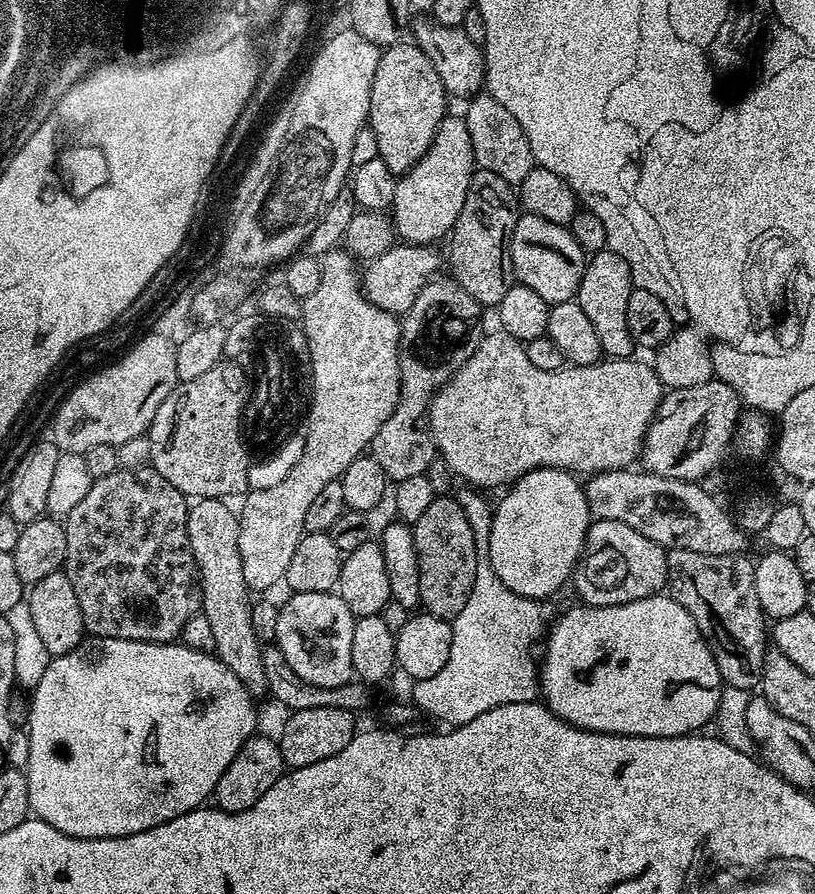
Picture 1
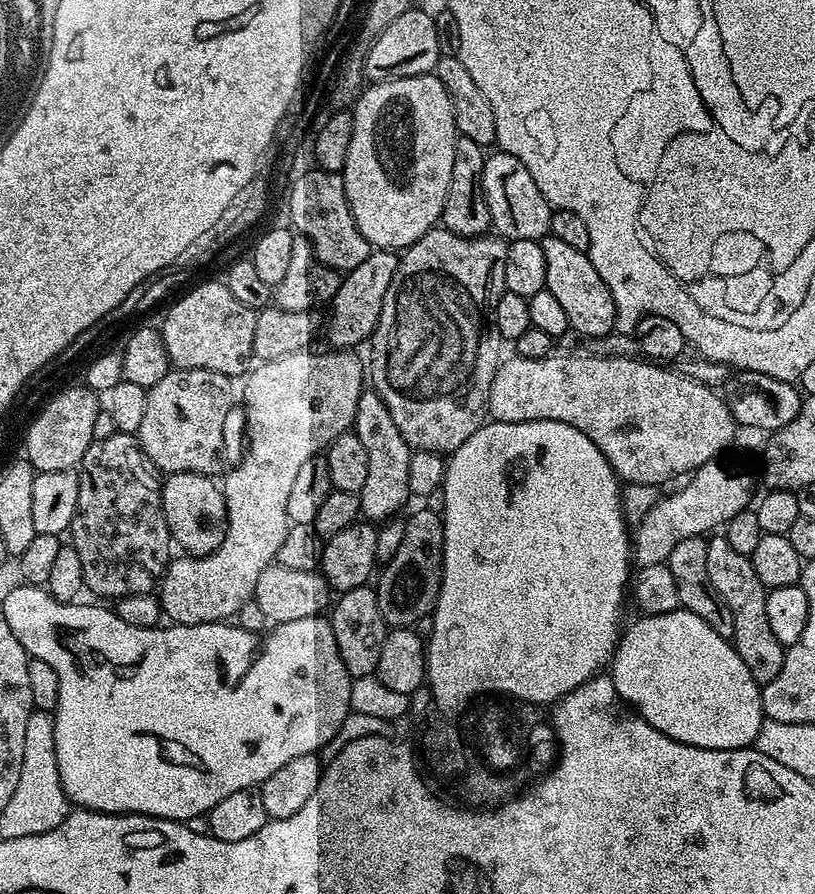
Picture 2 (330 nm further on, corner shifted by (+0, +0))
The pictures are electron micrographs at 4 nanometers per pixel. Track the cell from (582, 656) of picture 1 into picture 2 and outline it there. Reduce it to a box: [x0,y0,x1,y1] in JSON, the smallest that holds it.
[610,607,766,750]

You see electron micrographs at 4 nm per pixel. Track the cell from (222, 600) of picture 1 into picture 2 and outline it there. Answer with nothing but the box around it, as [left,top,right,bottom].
[160,472,226,556]

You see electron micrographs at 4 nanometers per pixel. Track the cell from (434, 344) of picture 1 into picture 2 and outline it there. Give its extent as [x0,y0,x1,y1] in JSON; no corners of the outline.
[370,226,509,454]

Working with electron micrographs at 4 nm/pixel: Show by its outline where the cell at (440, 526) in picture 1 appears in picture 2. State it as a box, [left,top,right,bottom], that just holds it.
[374,507,444,628]

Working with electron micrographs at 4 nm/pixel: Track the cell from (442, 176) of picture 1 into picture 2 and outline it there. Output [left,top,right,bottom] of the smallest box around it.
[326,250,400,350]

